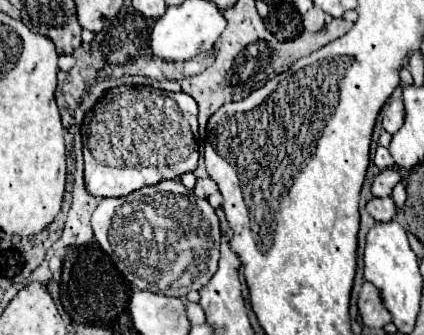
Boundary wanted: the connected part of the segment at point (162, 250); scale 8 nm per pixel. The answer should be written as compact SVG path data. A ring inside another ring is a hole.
M162 180L122 198L102 198L92 214L92 230L94 238L112 258L116 268L126 276L130 284L136 284L138 288L184 298L192 288L202 288L218 268L218 216L210 204L198 202L192 190L188 190L180 180Z

